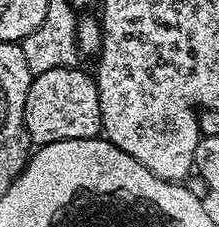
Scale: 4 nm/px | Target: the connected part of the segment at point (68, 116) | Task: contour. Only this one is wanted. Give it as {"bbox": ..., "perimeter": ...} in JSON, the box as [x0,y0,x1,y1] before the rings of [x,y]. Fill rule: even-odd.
{"bbox":[25,66,102,144],"perimeter":[[[80,66],[63,67],[34,74],[25,106],[25,124],[30,144],[96,139],[102,134],[97,80],[90,72],[88,75],[81,70]]]}

